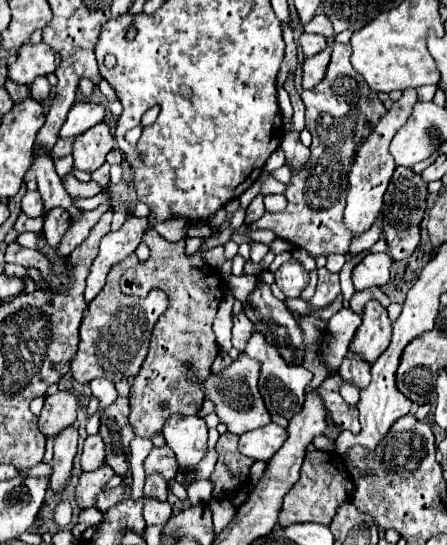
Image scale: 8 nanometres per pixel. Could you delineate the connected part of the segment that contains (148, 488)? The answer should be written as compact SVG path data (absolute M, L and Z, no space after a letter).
M153 473L153 477L145 479L145 497L147 499L167 501L167 495L169 495L169 487L163 477L157 477L157 473Z

